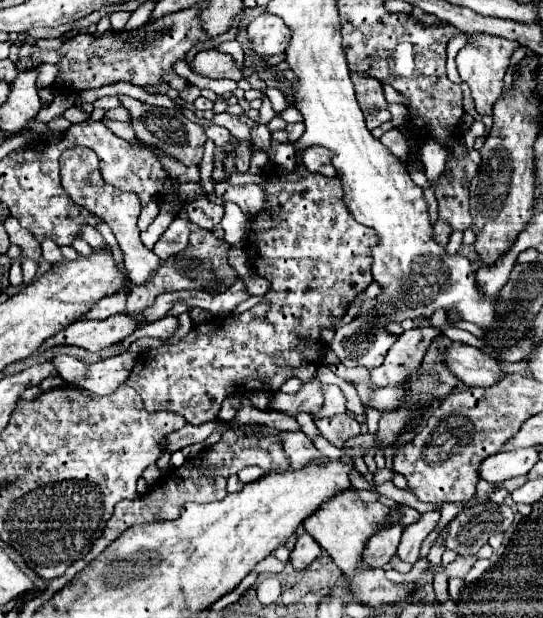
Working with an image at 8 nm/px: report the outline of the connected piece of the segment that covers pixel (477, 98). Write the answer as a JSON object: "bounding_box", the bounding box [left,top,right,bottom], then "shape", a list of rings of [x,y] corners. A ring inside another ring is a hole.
{"bounding_box":[456,34,518,116],"shape":[[[472,34],[470,44],[466,44],[458,52],[458,56],[456,56],[458,74],[470,86],[470,92],[472,92],[472,98],[474,98],[474,104],[476,104],[476,112],[480,116],[492,114],[492,104],[502,94],[504,74],[510,66],[510,56],[514,54],[516,48],[518,48],[518,42],[512,42],[512,40],[506,40],[506,38],[488,36],[488,34]]]}

